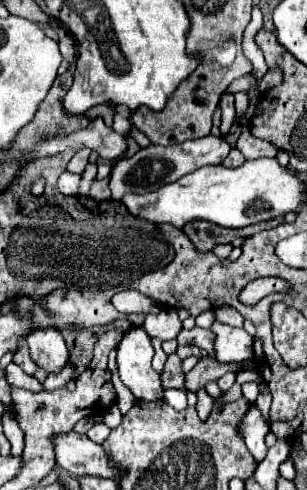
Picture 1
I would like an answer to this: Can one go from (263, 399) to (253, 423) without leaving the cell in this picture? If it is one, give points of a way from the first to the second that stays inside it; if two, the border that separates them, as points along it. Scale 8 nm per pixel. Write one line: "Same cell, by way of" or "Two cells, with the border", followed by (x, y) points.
Two cells, with the border (255, 404), (256, 407), (258, 407), (258, 409), (260, 410), (262, 417), (269, 424), (271, 424)

